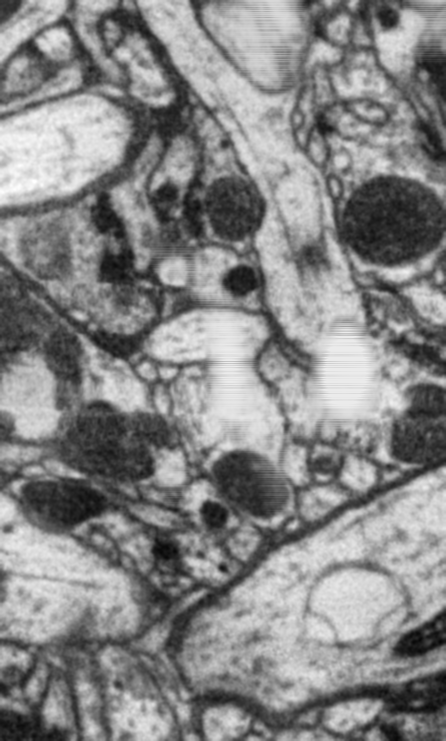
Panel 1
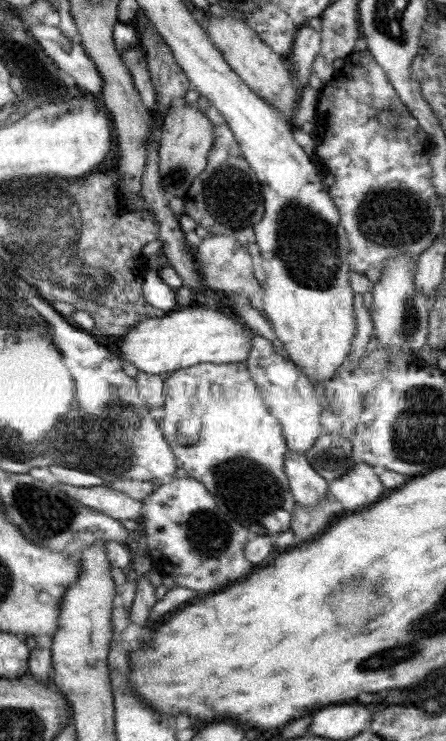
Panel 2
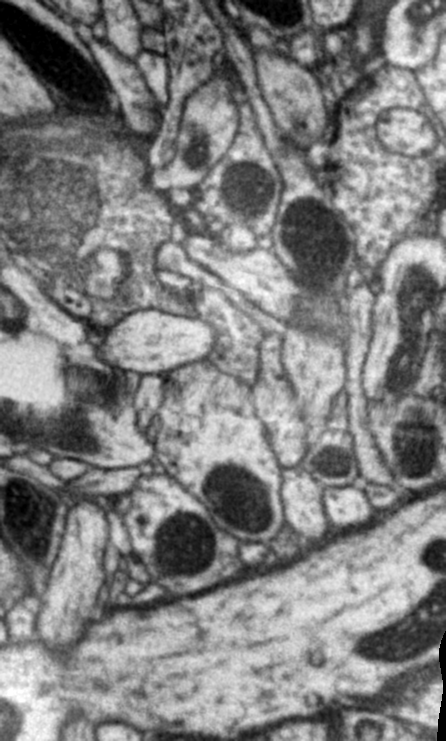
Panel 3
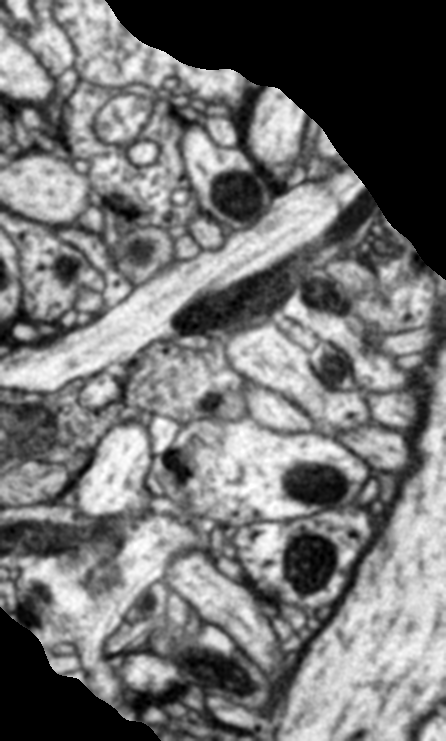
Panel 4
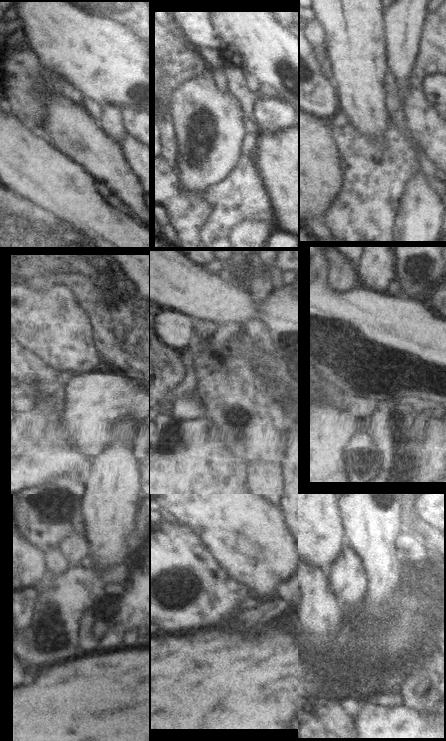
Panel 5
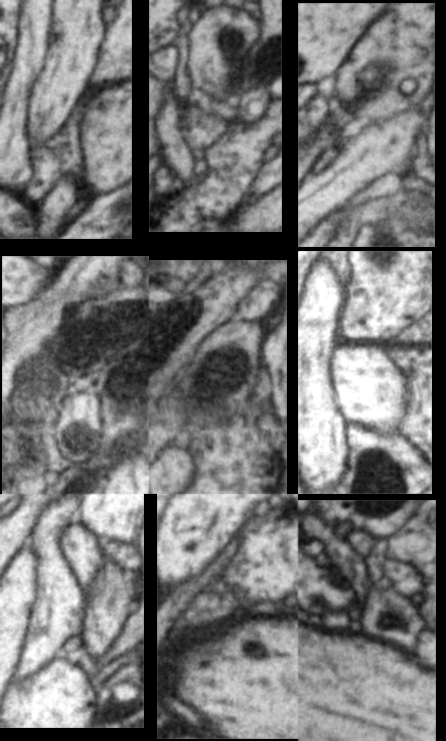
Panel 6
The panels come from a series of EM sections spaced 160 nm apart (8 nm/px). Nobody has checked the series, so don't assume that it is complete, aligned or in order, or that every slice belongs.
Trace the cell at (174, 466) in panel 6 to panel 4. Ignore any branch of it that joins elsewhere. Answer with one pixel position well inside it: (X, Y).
(274, 410)

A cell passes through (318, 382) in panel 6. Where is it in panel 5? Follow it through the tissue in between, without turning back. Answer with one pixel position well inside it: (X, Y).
(111, 502)

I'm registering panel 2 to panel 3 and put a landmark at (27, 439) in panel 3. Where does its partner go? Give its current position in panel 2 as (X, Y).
(32, 452)

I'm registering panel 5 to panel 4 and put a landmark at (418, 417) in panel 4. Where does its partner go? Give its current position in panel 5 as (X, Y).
(357, 576)

